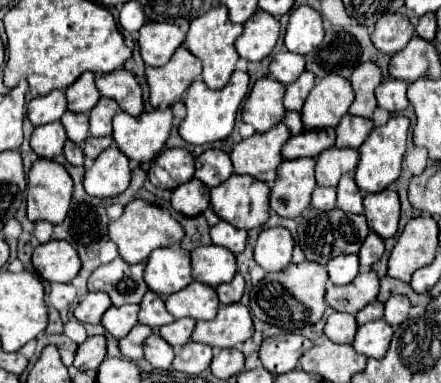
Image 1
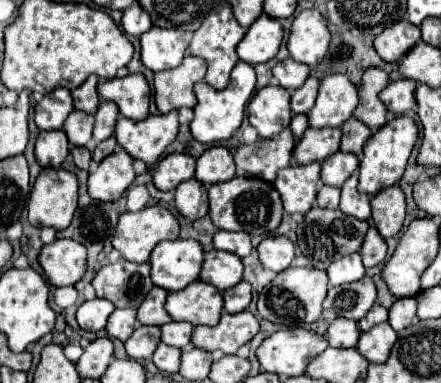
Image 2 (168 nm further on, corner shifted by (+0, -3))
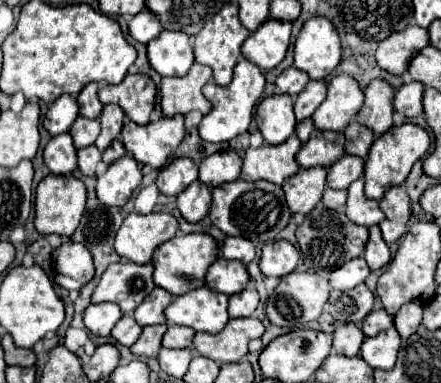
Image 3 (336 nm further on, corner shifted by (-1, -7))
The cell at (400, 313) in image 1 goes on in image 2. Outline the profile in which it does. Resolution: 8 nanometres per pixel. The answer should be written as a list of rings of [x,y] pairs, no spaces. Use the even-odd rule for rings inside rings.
[[[398,298],[390,308],[390,326],[394,330],[404,330],[412,318],[416,316],[416,300],[414,298]]]

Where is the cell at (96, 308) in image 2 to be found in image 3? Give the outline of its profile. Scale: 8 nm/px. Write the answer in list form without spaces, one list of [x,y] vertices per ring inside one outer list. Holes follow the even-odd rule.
[[[91,304],[85,310],[85,326],[91,330],[91,334],[95,336],[109,336],[111,328],[119,322],[121,318],[121,310],[117,308],[117,304]]]

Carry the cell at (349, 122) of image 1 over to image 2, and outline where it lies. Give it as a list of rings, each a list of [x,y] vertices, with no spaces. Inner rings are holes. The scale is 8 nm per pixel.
[[[350,118],[346,124],[342,124],[340,150],[362,156],[362,146],[370,136],[372,136],[372,130],[364,122],[360,122],[356,118]]]

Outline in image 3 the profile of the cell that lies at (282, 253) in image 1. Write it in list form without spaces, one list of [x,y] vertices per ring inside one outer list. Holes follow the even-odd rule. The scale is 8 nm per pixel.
[[[275,240],[263,246],[259,266],[265,276],[283,278],[295,270],[297,260],[299,260],[299,252],[291,242]]]

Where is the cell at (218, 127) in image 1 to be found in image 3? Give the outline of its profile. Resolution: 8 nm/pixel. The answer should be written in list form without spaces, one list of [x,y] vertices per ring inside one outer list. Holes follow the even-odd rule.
[[[241,58],[233,70],[233,80],[229,86],[219,86],[209,82],[203,88],[203,96],[211,102],[211,112],[207,116],[203,116],[201,124],[199,124],[199,134],[203,140],[207,142],[227,142],[239,134],[243,134],[249,124],[251,124],[251,116],[253,116],[253,106],[257,104],[257,100],[261,100],[265,90],[265,74],[261,68],[257,68],[253,62]]]

